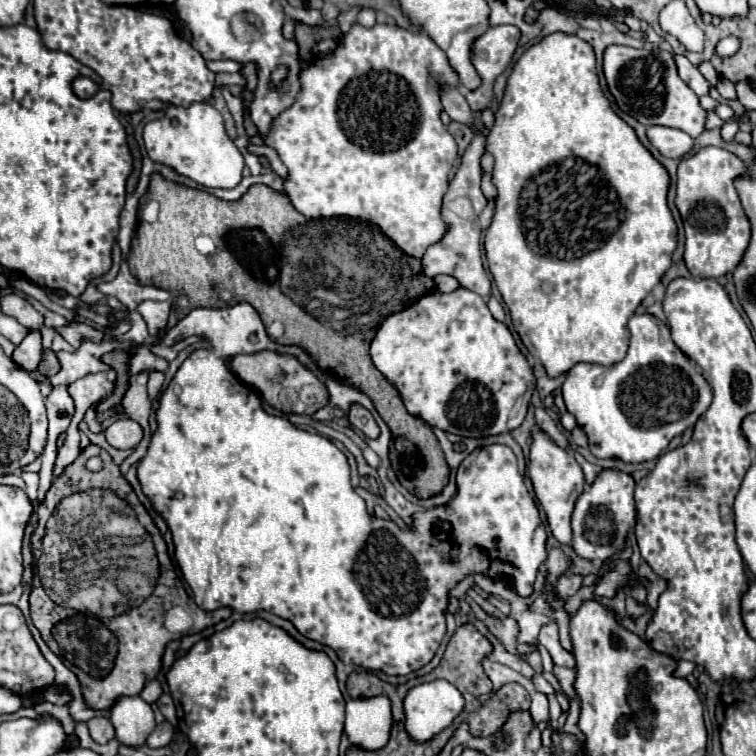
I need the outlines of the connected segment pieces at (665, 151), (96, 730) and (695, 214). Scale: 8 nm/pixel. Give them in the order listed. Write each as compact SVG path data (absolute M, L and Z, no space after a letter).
M648 127L646 129L646 137L652 143L652 147L658 149L660 155L664 155L664 157L680 159L680 157L684 157L692 149L692 137L686 135L680 129Z
M94 717L94 719L90 719L88 721L88 729L90 729L90 737L96 743L100 743L100 745L108 743L110 739L114 739L114 727L112 727L110 719L106 719L106 717Z
M702 147L698 153L684 157L678 165L674 205L684 223L684 263L692 277L716 279L732 273L748 247L750 223L734 189L734 179L744 173L744 169L746 163L742 159L720 147Z

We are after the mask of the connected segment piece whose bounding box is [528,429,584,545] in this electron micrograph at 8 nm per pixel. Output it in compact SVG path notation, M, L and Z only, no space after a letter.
M534 429L532 431L532 447L530 447L530 465L528 465L528 475L534 485L534 493L546 513L548 527L552 535L556 537L558 543L568 545L570 543L570 517L574 510L575 503L582 493L584 487L584 473L582 467L576 463L572 455L568 455L564 449L560 449L556 443L550 441L542 431Z

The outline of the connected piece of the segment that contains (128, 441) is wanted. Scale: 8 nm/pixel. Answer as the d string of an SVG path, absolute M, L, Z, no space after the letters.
M118 419L104 431L104 435L116 449L134 449L142 441L142 427L132 419Z

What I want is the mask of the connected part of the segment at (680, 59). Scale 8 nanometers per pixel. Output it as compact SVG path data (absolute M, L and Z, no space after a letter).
M674 55L676 67L678 67L678 75L680 79L696 93L696 95L708 95L710 85L708 81L702 77L702 73L684 57L684 55Z

